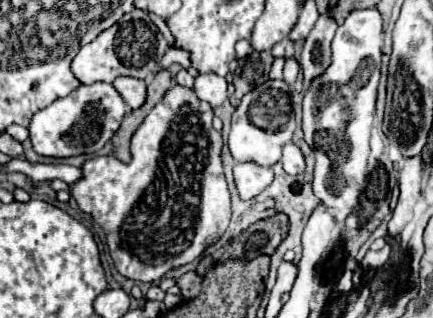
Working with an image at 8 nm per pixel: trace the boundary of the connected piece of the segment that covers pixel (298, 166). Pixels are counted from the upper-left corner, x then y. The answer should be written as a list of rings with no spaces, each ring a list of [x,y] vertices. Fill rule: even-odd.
[[[287,143],[283,147],[283,157],[281,157],[281,163],[283,163],[283,169],[289,173],[289,175],[299,175],[303,173],[305,169],[305,159],[303,159],[303,153],[297,145],[293,143]]]

